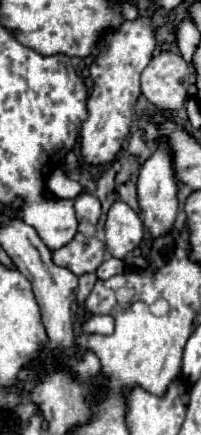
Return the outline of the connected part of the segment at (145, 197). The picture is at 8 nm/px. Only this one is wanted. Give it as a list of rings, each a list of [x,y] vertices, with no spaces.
[[[166,140],[160,142],[160,148],[146,160],[146,164],[140,170],[138,204],[140,204],[140,210],[142,210],[144,228],[152,238],[164,236],[172,230],[176,214],[178,214],[178,186],[176,186],[172,156],[170,156],[170,150],[166,148]]]

